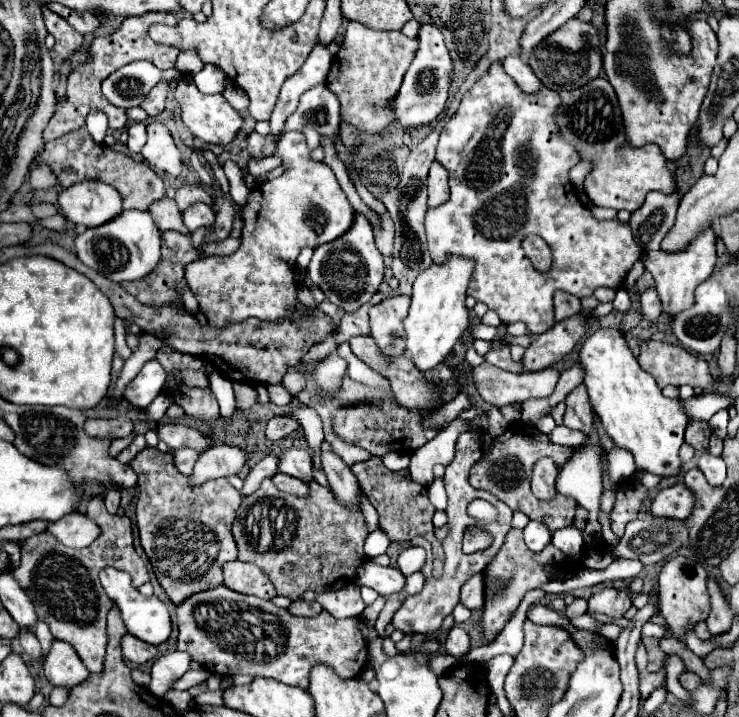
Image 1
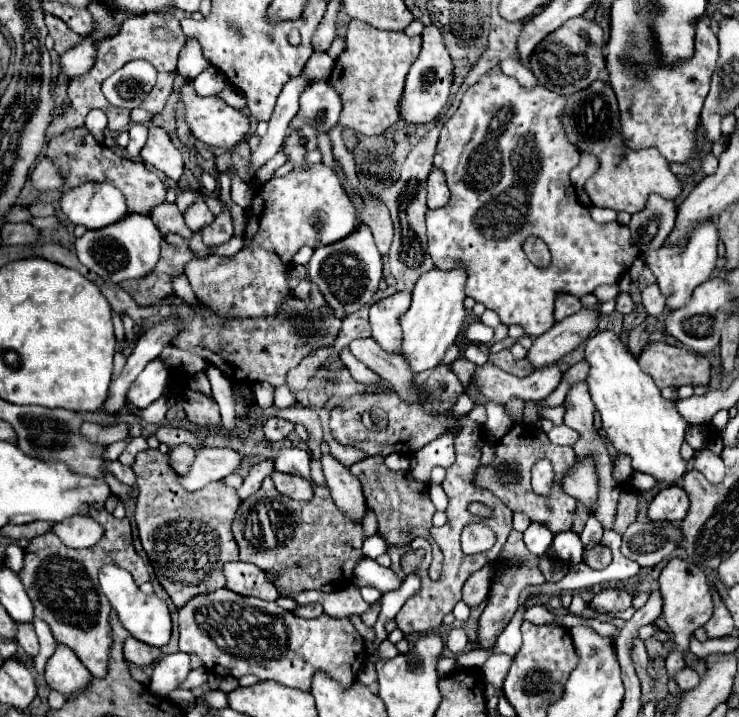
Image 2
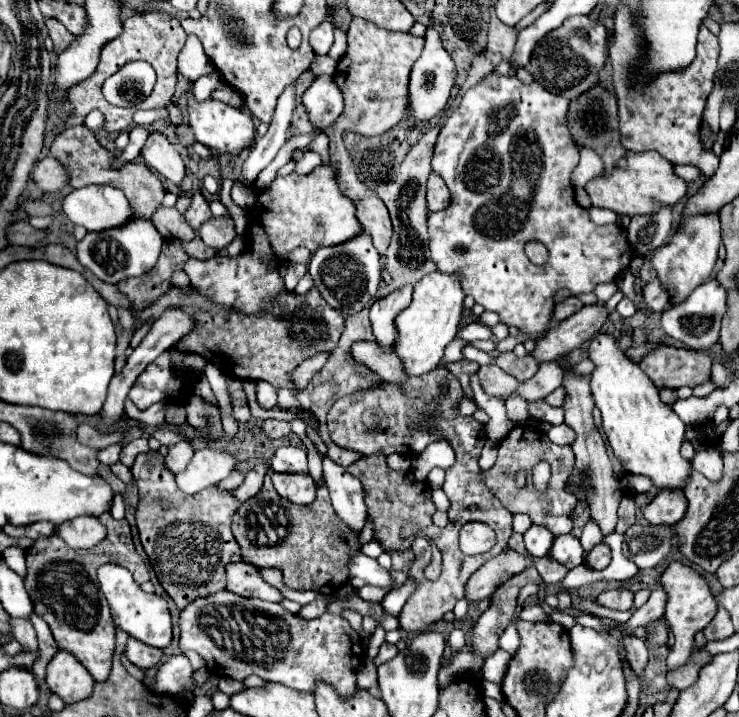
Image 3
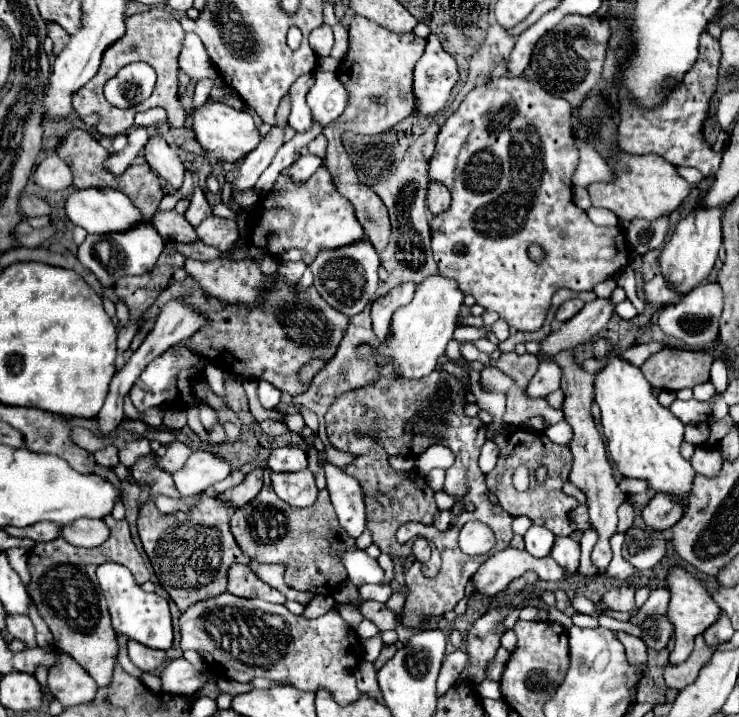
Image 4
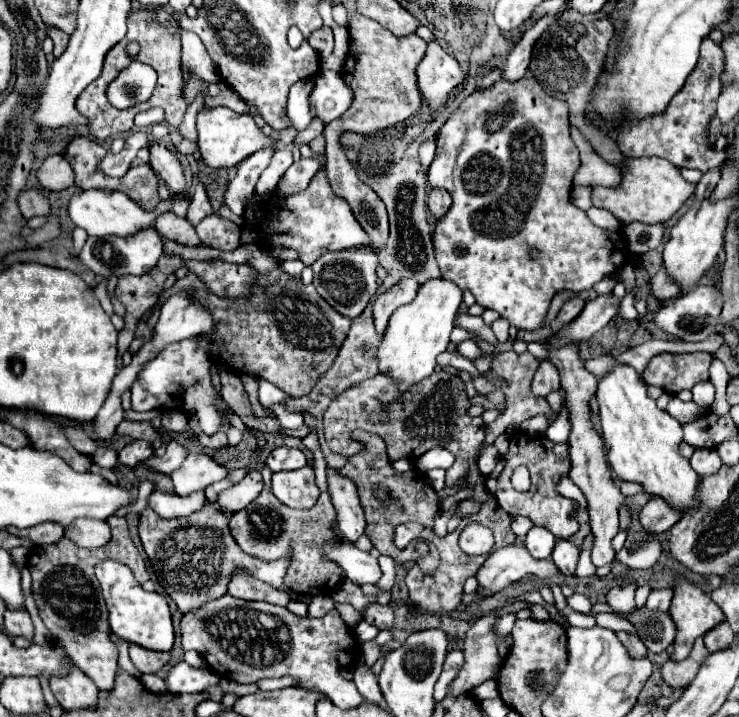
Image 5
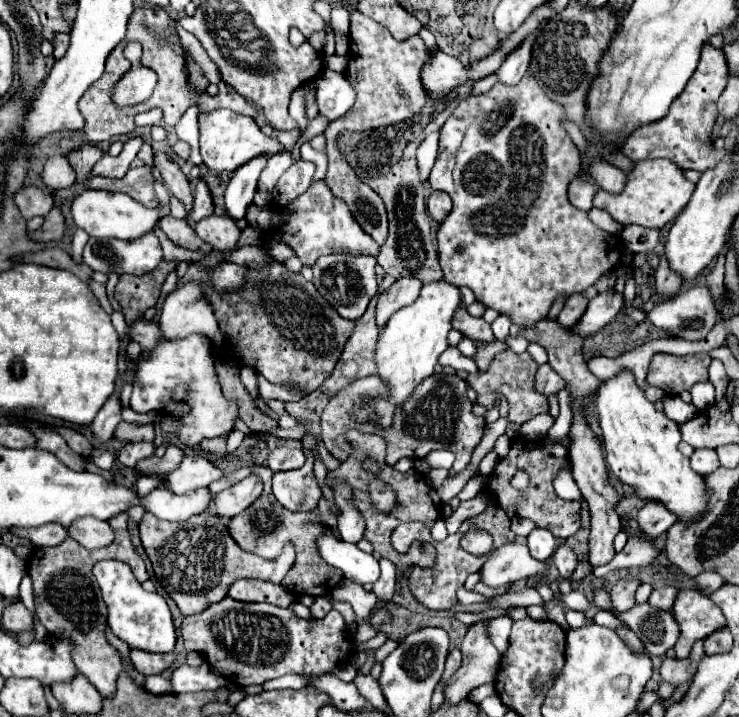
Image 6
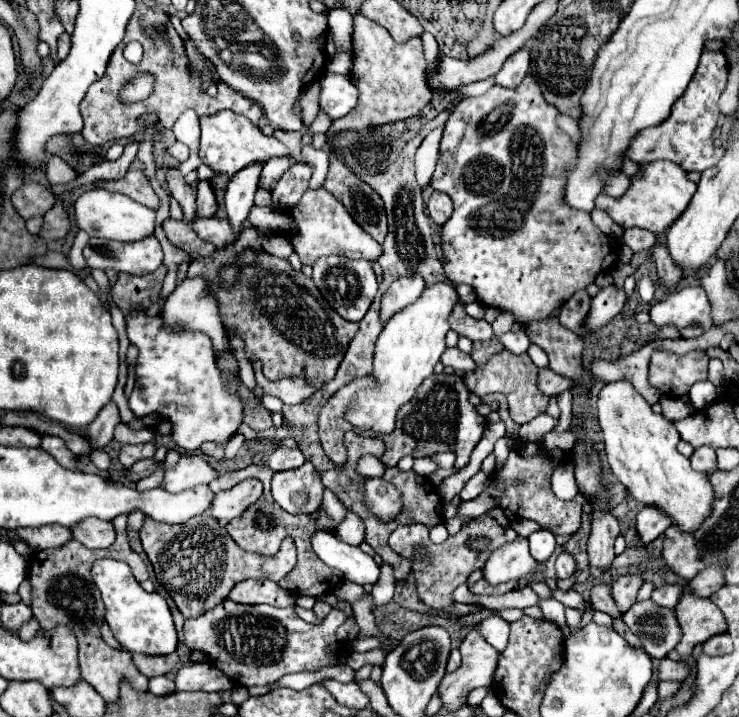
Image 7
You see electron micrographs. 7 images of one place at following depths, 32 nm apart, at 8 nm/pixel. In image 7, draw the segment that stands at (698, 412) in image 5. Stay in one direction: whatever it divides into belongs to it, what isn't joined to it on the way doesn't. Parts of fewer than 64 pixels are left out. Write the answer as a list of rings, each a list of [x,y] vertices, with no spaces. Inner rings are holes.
[[[662,396],[660,398],[660,404],[662,404],[662,414],[668,418],[668,420],[684,420],[688,416],[692,416],[696,410],[692,406],[688,406],[686,402],[682,402],[680,398],[668,398],[668,396]]]

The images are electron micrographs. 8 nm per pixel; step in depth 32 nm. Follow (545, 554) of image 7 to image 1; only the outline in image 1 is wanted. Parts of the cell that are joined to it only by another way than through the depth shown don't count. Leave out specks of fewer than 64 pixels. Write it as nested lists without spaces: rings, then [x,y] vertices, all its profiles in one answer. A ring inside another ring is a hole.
[[[530,520],[528,526],[524,528],[524,540],[526,540],[526,546],[534,552],[540,552],[552,538],[552,532],[540,524],[538,520]]]

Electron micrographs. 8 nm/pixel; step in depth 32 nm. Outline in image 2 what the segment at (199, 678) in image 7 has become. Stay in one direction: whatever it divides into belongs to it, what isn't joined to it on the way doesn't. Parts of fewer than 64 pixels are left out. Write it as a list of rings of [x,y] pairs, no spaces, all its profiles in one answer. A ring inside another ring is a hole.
[[[174,652],[164,656],[154,664],[154,672],[150,678],[149,689],[156,696],[166,696],[176,690],[178,684],[190,672],[190,656],[184,652]]]

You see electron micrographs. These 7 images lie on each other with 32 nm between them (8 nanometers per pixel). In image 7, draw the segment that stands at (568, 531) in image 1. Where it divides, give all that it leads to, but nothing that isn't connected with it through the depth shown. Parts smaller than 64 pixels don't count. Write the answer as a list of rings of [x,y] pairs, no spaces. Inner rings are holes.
[[[562,550],[556,556],[556,572],[558,572],[558,578],[570,578],[574,574],[574,570],[576,570],[574,556],[568,550]]]

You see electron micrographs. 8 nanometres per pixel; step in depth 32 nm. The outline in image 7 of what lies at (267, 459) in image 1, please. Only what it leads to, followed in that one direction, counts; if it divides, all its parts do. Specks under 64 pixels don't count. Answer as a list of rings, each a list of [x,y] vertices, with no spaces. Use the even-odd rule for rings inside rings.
[[[246,478],[234,488],[218,492],[210,506],[210,514],[222,524],[228,524],[236,516],[240,516],[248,506],[252,506],[260,496],[262,496],[262,482],[258,478]]]

